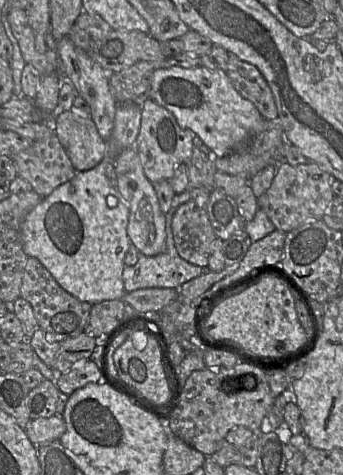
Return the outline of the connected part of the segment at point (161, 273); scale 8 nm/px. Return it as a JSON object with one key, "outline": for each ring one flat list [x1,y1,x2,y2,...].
{"outline":[[190,188,180,194,175,194,170,210,165,214,166,218,166,245,165,250,155,256,147,256,139,252,138,261,134,266,125,266,123,269,123,281,125,290,132,292,146,288,174,288,177,289,185,282,202,275,208,268,203,268,184,260,175,248,172,234,172,219,179,206,190,200]]}

